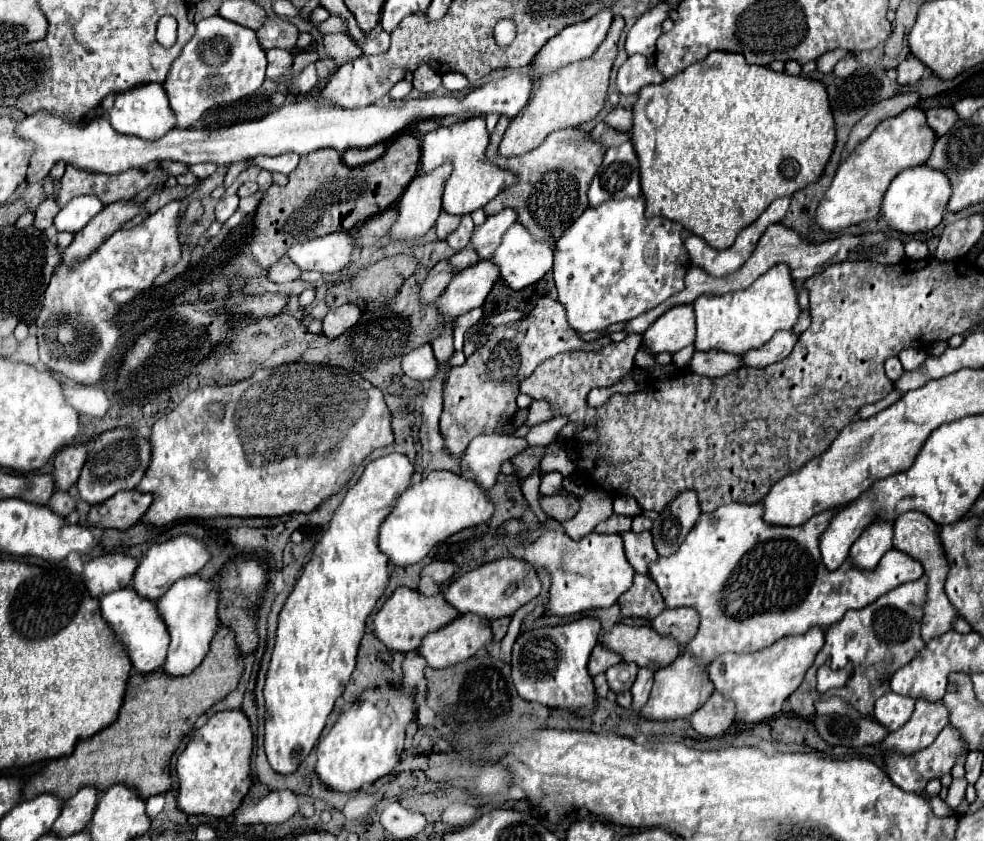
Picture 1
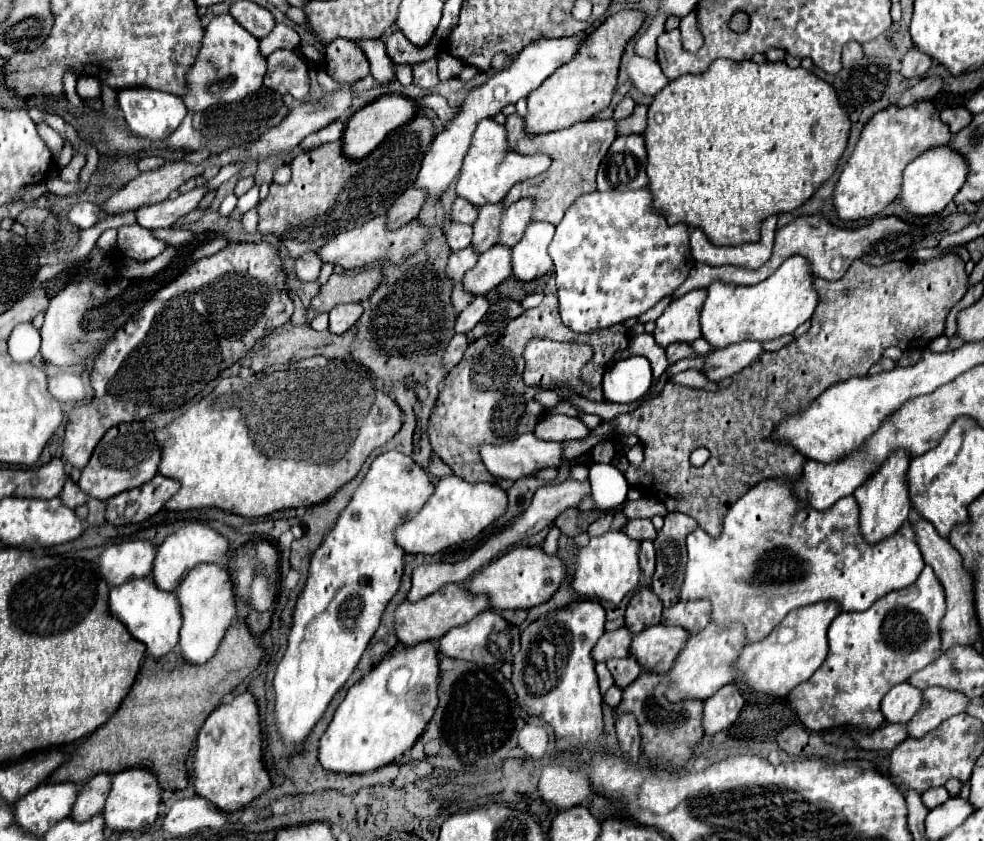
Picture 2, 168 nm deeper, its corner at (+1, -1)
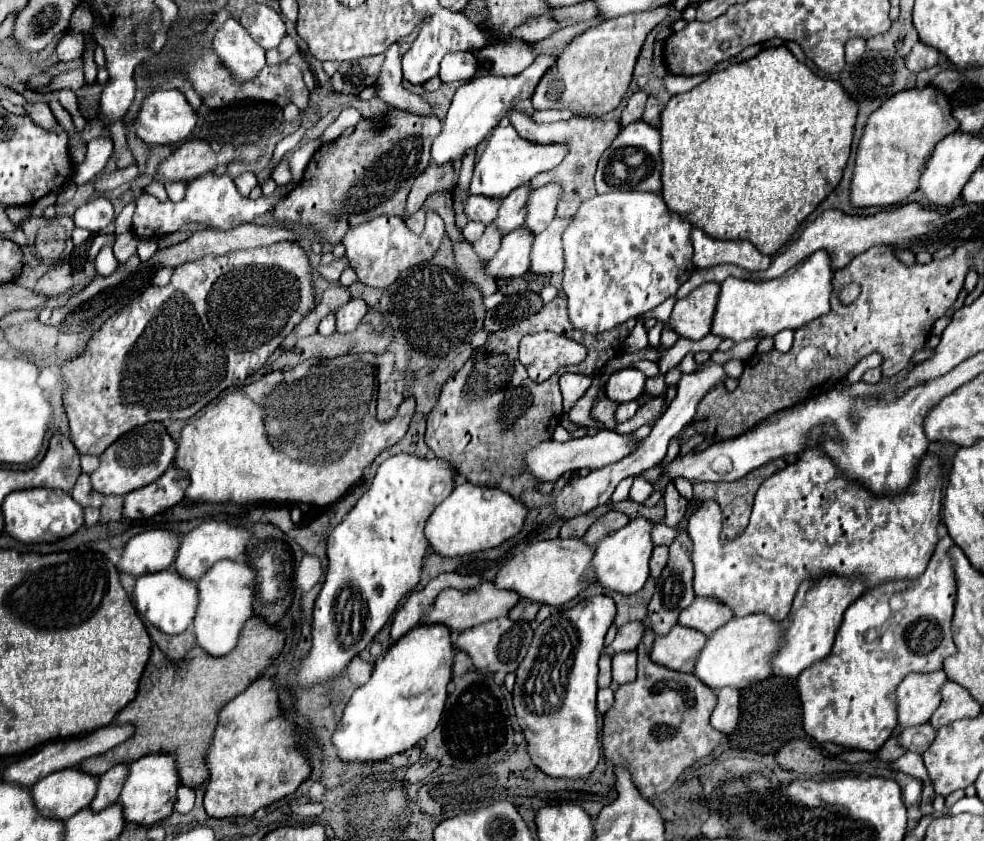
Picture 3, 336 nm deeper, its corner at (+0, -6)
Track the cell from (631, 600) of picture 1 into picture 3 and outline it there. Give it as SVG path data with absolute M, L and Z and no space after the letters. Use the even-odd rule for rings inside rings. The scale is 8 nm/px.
M645 623L643 639L637 647L639 675L633 683L615 691L615 703L603 719L603 753L613 765L625 765L643 797L667 791L687 767L707 757L721 741L709 717L717 703L715 691L687 673L675 673L649 659L655 631Z

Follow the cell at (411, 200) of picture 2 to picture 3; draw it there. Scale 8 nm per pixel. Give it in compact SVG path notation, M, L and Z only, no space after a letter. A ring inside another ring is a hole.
M449 163L441 165L441 167L429 165L415 179L415 183L411 187L411 193L409 193L409 199L407 199L407 207L405 207L405 217L413 215L431 193L449 191L453 183L455 183L455 179L453 179L453 167Z

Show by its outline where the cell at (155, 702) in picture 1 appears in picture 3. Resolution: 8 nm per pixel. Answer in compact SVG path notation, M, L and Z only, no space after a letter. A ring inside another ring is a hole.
M251 617L243 625L237 647L223 657L211 657L195 647L185 655L183 661L171 661L153 643L151 657L139 681L137 697L121 713L117 713L113 721L113 725L133 725L135 733L125 743L109 749L107 753L85 759L79 769L99 777L115 765L129 765L145 755L167 753L175 757L181 783L189 789L199 787L209 777L205 767L205 753L217 725L219 709L245 691L265 671L265 667L281 653L283 643L283 633L267 625L261 617Z

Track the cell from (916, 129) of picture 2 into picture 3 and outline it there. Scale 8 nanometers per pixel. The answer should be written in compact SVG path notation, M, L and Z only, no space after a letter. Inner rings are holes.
M923 87L923 89L911 89L911 91L901 91L889 101L885 101L867 121L863 129L863 137L859 141L857 149L857 159L855 159L855 169L851 177L851 189L849 189L849 201L857 209L865 207L891 207L903 203L915 189L919 175L927 163L927 159L933 153L933 147L945 139L949 133L957 131L959 123L951 117L951 107L941 91L935 87Z

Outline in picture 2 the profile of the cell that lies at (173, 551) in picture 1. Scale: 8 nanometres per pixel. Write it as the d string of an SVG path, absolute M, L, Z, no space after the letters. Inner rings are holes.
M194 522L188 524L180 530L176 530L174 534L170 534L160 546L158 546L158 554L154 560L154 570L152 570L152 578L158 584L160 590L176 590L178 584L182 582L182 578L186 576L186 572L190 572L194 566L202 564L202 562L216 562L218 558L222 558L228 552L228 538L218 534L214 528Z

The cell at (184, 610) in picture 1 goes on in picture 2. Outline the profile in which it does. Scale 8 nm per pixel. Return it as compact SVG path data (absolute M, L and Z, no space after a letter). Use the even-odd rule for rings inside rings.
M200 564L192 572L186 574L182 584L176 588L176 596L182 606L182 616L184 624L180 630L180 652L188 662L192 664L204 664L208 662L232 620L236 618L236 594L234 594L234 584L230 580L230 572L226 566L218 564Z

